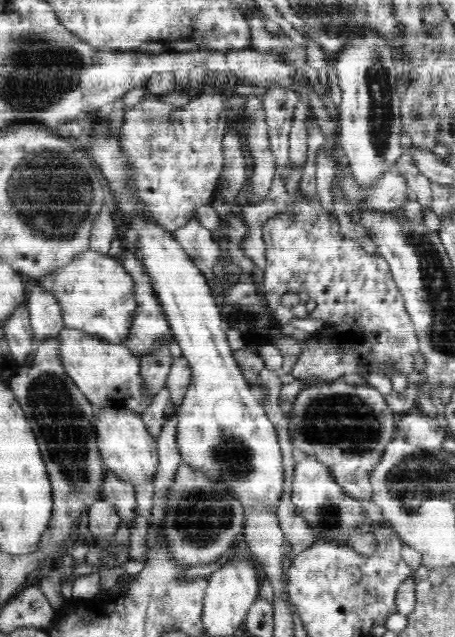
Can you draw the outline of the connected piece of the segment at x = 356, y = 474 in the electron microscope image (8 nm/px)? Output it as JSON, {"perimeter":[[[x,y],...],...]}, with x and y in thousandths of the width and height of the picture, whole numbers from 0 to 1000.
{"perimeter":[[[789,587],[802,595],[800,604],[758,601],[752,595],[730,600],[701,600],[655,619],[659,644],[642,637],[635,647],[633,675],[646,710],[673,716],[695,716],[734,747],[738,760],[756,776],[782,782],[787,788],[813,788],[818,760],[813,738],[831,732],[840,706],[857,697],[873,681],[868,648],[844,626],[846,619],[862,617],[862,603],[844,587]]]}

